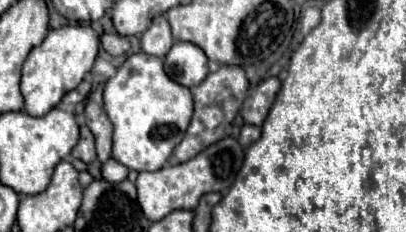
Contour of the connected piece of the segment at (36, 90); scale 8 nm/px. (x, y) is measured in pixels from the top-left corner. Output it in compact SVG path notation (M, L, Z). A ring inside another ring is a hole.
M67 24L55 30L49 30L41 46L33 48L23 64L21 92L25 98L25 110L31 116L43 116L47 110L55 108L61 98L77 88L85 74L93 68L93 62L99 52L99 34L89 24Z

